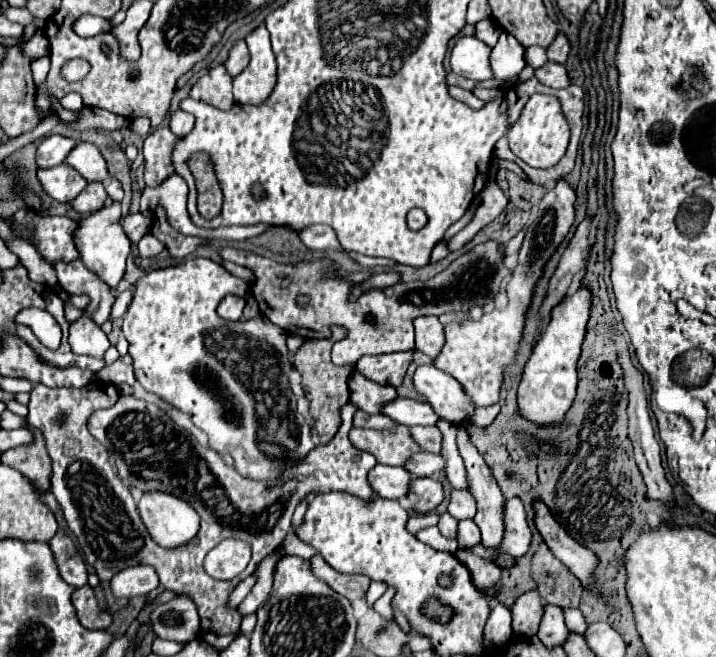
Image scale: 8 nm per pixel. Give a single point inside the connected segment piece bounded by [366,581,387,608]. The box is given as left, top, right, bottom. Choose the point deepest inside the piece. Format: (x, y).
(376, 589)

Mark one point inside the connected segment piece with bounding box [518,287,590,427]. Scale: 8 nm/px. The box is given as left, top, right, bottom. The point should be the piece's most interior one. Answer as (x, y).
(548, 387)

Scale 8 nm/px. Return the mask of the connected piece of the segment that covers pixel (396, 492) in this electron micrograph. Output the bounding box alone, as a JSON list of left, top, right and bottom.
[368,465,412,499]

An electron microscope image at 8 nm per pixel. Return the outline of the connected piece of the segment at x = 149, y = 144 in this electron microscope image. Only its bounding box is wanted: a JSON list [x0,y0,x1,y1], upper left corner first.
[144,129,178,187]

